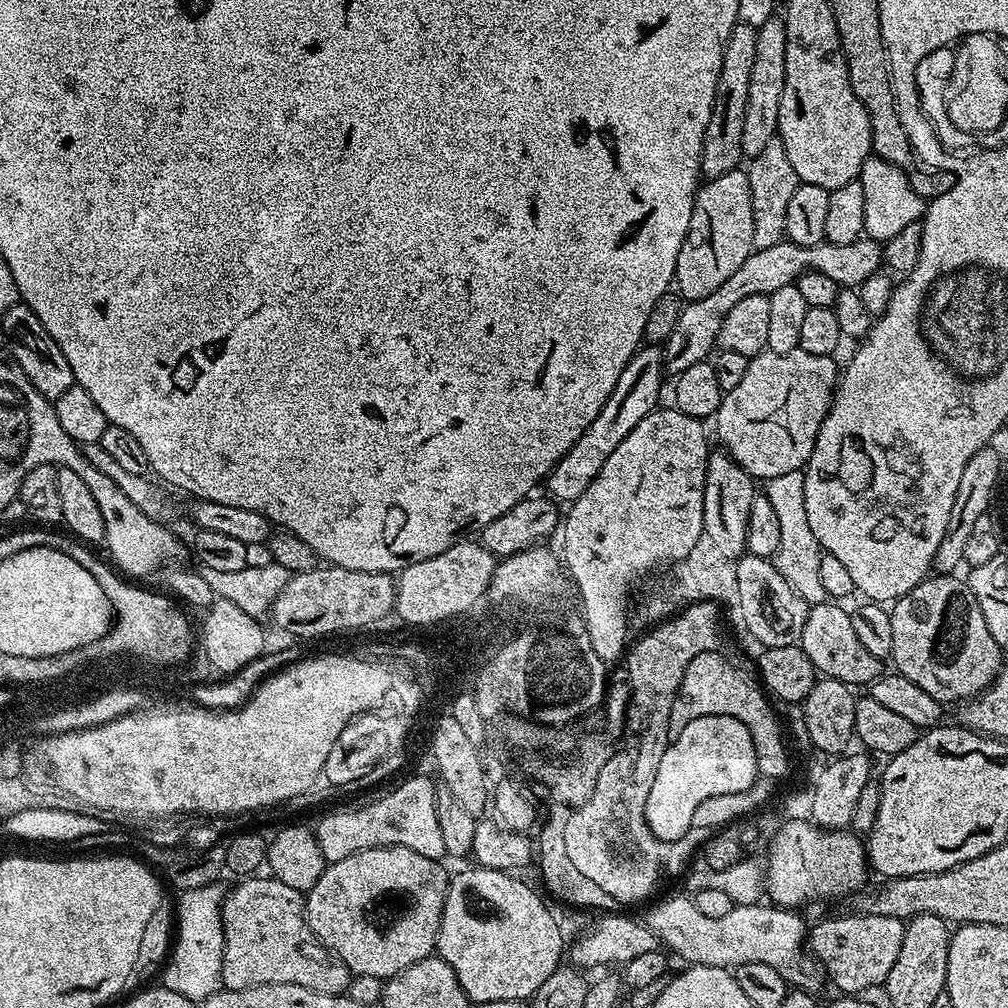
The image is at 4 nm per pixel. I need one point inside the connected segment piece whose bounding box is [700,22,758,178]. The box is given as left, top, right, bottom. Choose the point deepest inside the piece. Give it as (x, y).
(721, 152)

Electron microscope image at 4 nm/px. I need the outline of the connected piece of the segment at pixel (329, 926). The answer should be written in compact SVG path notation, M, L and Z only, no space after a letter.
M382 846L381 848L362 850L358 854L350 854L350 858L342 858L342 862L328 864L321 877L318 878L318 882L315 882L313 888L306 893L304 912L308 916L310 930L336 959L341 960L348 967L349 973L358 976L374 974L374 978L378 978L383 982L389 976L406 970L406 966L414 966L414 962L433 955L438 930L440 929L442 910L444 909L444 895L448 893L448 881L450 879L450 872L447 872L443 868L444 866L441 861L426 858L426 854L418 854L418 850L410 850L406 846Z

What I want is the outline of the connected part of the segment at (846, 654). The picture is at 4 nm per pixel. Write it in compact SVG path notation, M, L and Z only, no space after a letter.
M825 602L809 607L799 646L806 654L806 658L810 658L817 673L829 680L837 680L849 686L857 686L856 684L871 686L882 674L881 657L870 654L870 650L862 646L854 630L852 612L844 609L839 603Z

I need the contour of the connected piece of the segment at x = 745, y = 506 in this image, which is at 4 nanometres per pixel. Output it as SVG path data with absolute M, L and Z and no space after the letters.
M723 450L709 451L704 483L703 528L706 534L714 538L720 550L735 560L747 551L745 542L746 526L750 518L750 502L754 502L757 494L757 481L753 480L749 472L742 470L742 466L738 466L738 462L734 462L732 456Z

